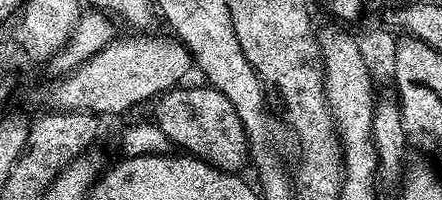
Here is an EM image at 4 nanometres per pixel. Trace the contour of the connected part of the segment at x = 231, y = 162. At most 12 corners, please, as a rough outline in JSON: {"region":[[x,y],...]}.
{"region":[[168,89],[153,123],[171,146],[241,174],[250,144],[218,89]]}

